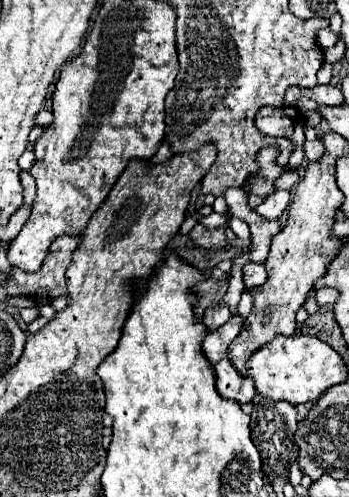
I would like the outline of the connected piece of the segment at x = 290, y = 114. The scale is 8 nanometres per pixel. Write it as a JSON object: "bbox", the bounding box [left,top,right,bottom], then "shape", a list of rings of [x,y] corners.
{"bbox":[255,107,305,165],"shape":[[[261,107],[255,115],[255,125],[259,133],[269,135],[269,137],[285,137],[285,139],[295,139],[299,145],[293,149],[289,157],[289,165],[301,165],[303,161],[303,127],[305,119],[295,107]]]}

